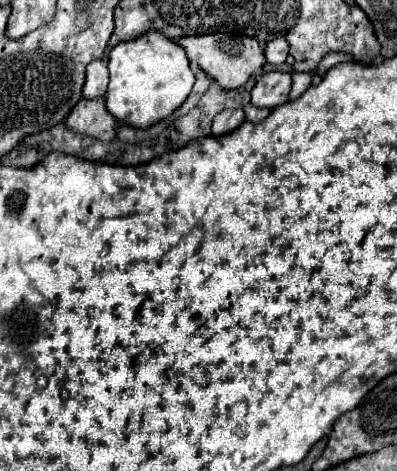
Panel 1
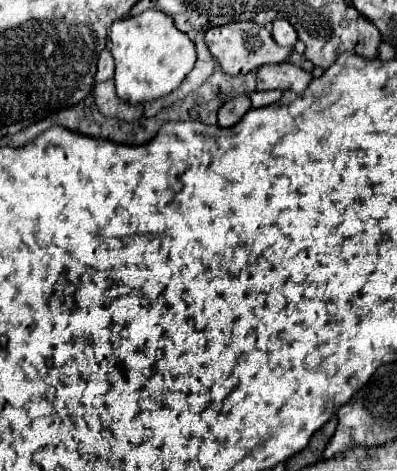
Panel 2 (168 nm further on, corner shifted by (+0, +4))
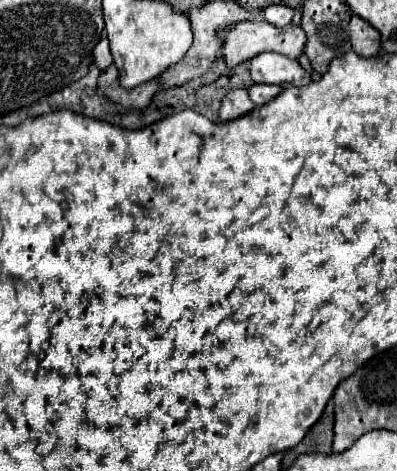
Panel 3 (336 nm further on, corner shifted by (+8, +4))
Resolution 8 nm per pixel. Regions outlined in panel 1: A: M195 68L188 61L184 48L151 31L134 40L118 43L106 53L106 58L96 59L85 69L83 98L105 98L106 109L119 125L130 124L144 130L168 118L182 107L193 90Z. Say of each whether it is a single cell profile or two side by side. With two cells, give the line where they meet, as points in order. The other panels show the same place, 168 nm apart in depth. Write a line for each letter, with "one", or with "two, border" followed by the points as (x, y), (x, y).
A: two, border (106, 58), (108, 83), (105, 97)

